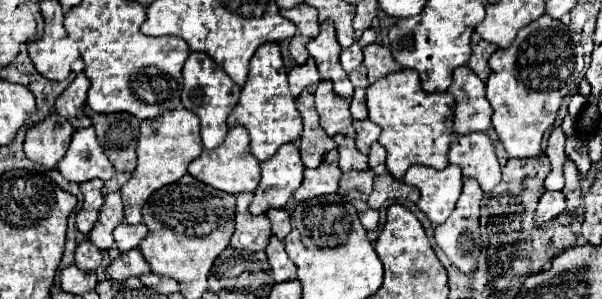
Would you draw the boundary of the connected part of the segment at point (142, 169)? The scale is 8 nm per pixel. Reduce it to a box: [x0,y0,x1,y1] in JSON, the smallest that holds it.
[120,109,202,225]

